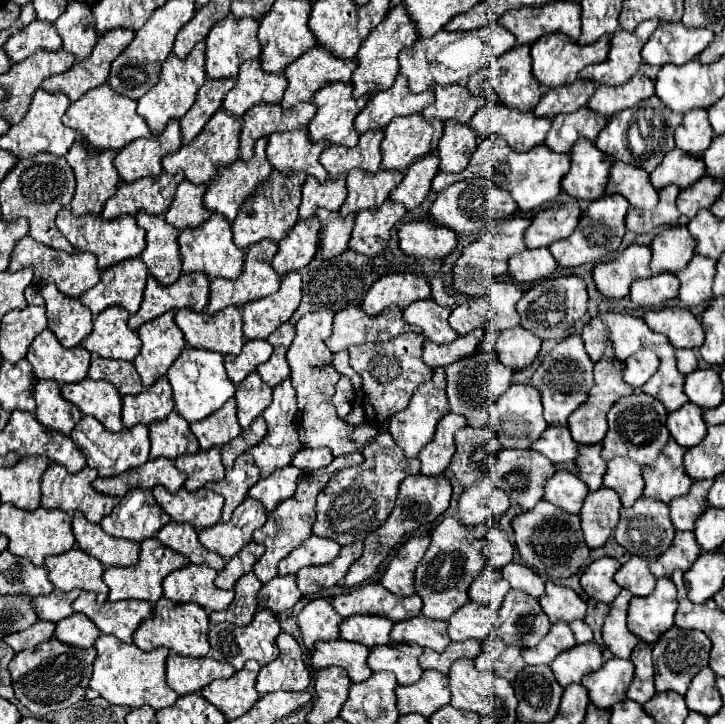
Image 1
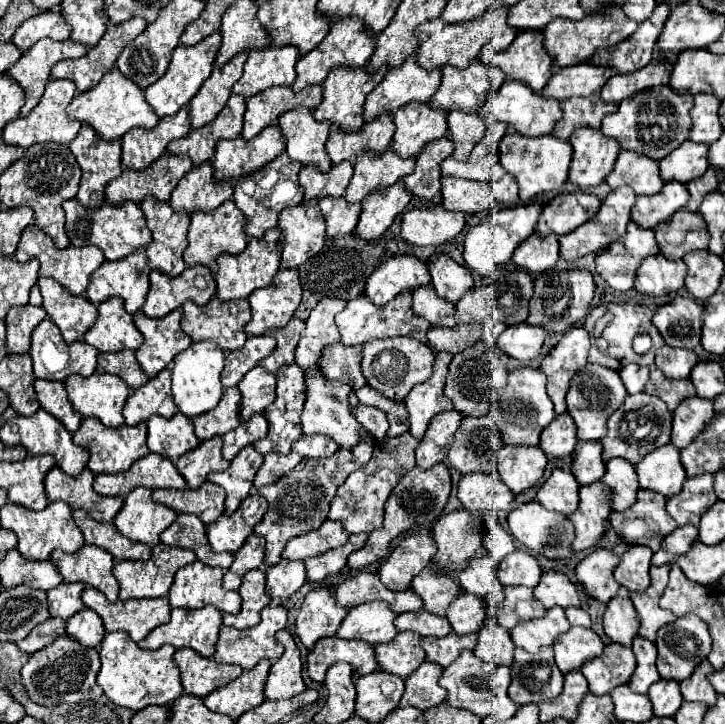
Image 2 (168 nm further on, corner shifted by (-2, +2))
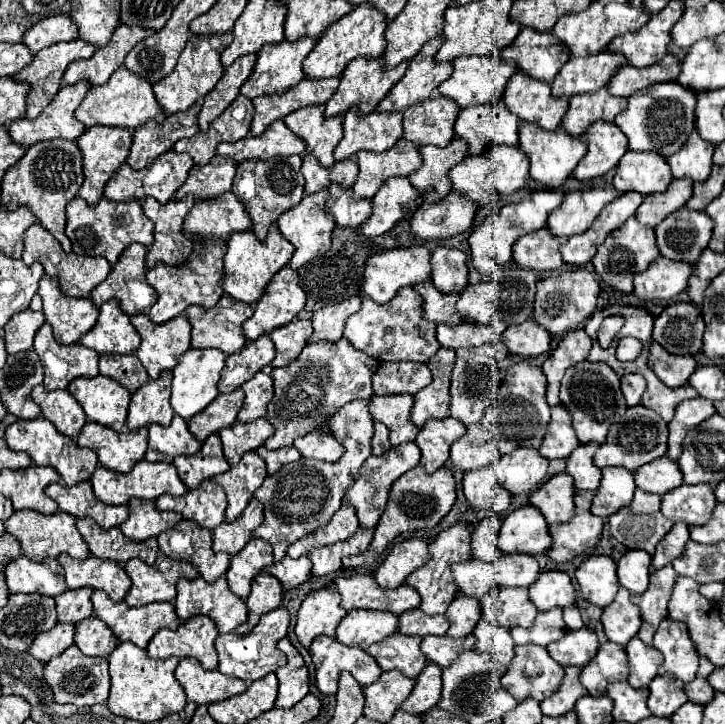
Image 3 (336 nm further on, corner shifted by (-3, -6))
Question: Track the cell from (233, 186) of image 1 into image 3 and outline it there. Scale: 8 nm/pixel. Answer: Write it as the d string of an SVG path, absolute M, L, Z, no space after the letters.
M274 121L262 135L244 137L236 143L220 143L216 153L226 159L234 159L236 163L254 161L254 159L270 159L282 155L302 155L304 141L298 139L284 121Z

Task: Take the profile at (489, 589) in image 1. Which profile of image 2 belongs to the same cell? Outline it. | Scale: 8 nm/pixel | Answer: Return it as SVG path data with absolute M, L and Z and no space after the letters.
M491 555L469 559L469 565L459 575L459 583L467 593L475 593L479 597L493 591L503 591L503 585L497 579L497 561Z

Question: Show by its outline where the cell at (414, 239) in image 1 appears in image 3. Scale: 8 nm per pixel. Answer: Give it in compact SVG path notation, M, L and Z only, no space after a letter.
M458 193L446 195L438 203L422 203L410 219L412 233L424 241L446 239L464 233L474 221L476 205Z

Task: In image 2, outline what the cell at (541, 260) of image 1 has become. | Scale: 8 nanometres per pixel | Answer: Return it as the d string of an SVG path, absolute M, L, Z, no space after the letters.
M533 233L513 253L513 261L519 267L527 269L529 273L549 271L549 269L555 267L557 259L559 259L557 235L545 235L545 237L541 237L541 235Z

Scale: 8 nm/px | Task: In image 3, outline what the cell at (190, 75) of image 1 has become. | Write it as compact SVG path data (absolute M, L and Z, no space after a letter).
M224 33L220 37L212 35L212 37L190 37L188 39L186 47L182 49L182 53L178 57L174 71L154 85L154 95L158 99L158 105L162 107L162 111L166 115L186 111L190 105L194 105L198 99L206 97L214 89L214 85L218 83L218 79L222 77L222 71L224 71L224 67L220 63L222 49L226 49L230 43L232 43L232 33Z

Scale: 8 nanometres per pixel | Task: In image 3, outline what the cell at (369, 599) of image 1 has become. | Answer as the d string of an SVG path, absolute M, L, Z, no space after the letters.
M352 575L336 579L336 589L342 597L342 607L346 611L354 609L376 609L402 615L406 611L420 607L420 595L410 585L400 585L398 589L378 587L372 575Z

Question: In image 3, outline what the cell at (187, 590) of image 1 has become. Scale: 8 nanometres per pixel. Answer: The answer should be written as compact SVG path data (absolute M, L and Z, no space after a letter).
M202 577L192 579L192 581L190 579L180 579L176 589L178 589L178 595L174 599L174 607L176 607L176 615L178 615L180 621L186 621L194 615L208 615L210 619L216 621L220 633L230 633L238 625L246 623L246 613L248 613L246 603L242 599L234 597L232 591L228 591L226 577L216 579L216 583L208 583Z

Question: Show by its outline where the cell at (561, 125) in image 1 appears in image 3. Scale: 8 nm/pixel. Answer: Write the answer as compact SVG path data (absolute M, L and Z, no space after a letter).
M606 89L586 95L570 97L570 107L564 115L562 127L568 135L580 135L594 121L612 121L626 109L626 99L612 97Z

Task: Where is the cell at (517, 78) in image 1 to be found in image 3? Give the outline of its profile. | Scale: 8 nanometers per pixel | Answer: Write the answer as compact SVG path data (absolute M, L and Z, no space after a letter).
M522 27L514 43L500 51L500 57L514 61L518 71L524 71L528 77L552 83L560 67L570 59L570 51L552 33L542 35L540 31Z

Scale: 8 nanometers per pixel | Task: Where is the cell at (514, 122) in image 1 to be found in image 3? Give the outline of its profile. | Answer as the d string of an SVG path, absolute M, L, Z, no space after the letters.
M522 71L510 77L502 101L520 121L534 123L542 129L558 129L568 111L568 99L554 99L550 95L550 85L538 83L522 75Z

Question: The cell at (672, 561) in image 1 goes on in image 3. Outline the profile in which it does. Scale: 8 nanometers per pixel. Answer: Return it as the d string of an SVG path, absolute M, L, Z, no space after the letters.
M676 523L670 533L662 539L662 543L658 543L656 553L652 557L652 565L654 569L660 569L668 563L672 563L678 555L684 553L684 545L690 541L690 533L686 523Z

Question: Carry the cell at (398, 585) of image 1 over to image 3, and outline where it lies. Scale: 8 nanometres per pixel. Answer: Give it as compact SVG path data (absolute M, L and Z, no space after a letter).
M406 539L396 543L386 561L376 569L376 581L384 589L394 589L406 581L410 573L430 559L428 543L422 539Z

